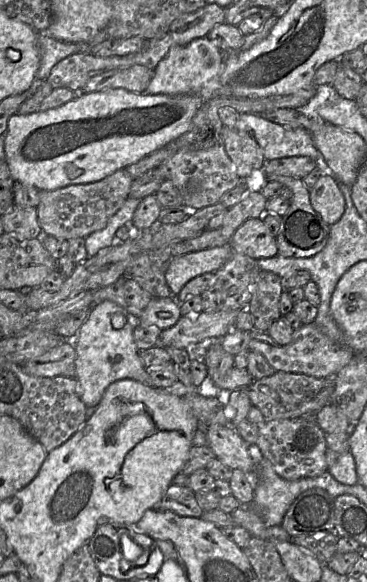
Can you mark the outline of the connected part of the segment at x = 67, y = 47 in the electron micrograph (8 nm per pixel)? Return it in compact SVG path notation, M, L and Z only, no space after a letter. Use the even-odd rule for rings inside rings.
M38 31L37 40L40 66L36 74L36 80L39 82L46 80L52 68L62 59L76 53L90 53L93 48L86 44L58 41L51 37L47 31Z

